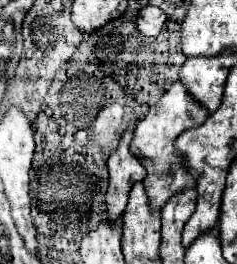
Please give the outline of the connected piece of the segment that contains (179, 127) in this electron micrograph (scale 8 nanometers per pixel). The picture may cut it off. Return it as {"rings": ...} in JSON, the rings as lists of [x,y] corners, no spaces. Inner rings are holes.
{"rings":[[[175,81],[161,95],[161,99],[149,109],[145,119],[141,119],[137,123],[137,129],[135,129],[133,141],[131,141],[131,149],[137,157],[141,157],[143,165],[147,169],[147,177],[143,181],[145,181],[145,189],[149,193],[149,201],[153,205],[153,209],[161,209],[173,193],[187,189],[187,187],[195,187],[195,179],[185,169],[185,159],[177,151],[175,139],[187,127],[201,125],[201,121],[205,121],[207,115],[209,115],[209,111],[197,99],[193,99],[193,95],[187,91],[187,87],[181,81]]]}

